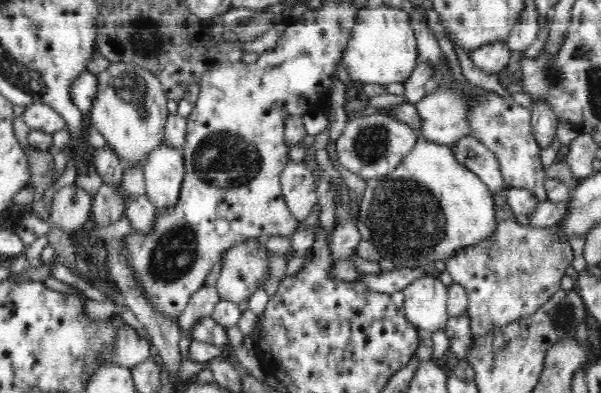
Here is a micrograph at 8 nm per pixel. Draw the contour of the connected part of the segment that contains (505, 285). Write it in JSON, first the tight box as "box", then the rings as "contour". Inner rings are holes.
{"box":[445,205,573,343],"contour":[[[507,205],[495,206],[495,219],[497,219],[497,228],[487,240],[467,246],[467,248],[459,250],[455,256],[445,260],[446,270],[453,277],[454,283],[459,284],[467,292],[468,309],[466,313],[470,318],[471,343],[479,336],[487,336],[501,326],[507,326],[510,322],[527,318],[533,314],[551,298],[552,294],[562,290],[561,282],[562,278],[566,276],[565,270],[573,262],[571,243],[565,241],[563,235],[559,235],[557,227],[542,229],[519,224],[515,219],[515,214]]]}

